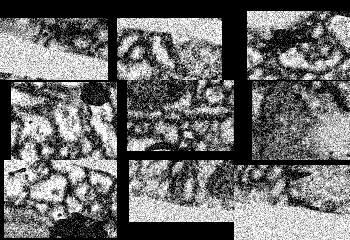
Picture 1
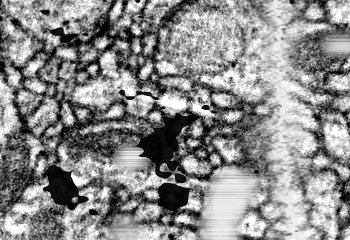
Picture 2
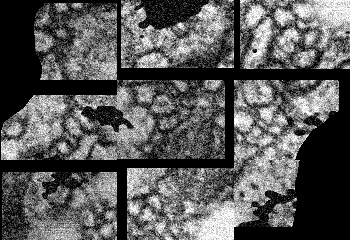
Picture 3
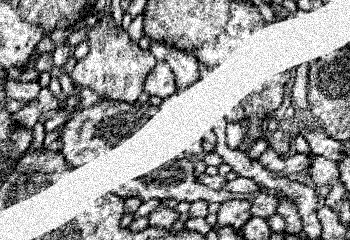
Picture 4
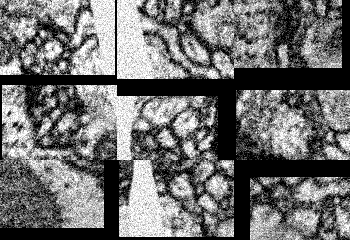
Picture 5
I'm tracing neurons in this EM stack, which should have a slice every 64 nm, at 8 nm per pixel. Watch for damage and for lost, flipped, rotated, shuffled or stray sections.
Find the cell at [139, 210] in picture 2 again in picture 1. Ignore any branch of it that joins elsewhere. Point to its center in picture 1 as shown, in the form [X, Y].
[168, 131]

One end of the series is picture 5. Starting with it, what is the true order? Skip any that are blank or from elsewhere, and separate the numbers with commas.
5, 3, 1, 4, 2

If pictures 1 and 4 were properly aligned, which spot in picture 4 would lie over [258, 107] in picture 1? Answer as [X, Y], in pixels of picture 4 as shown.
[4, 160]

